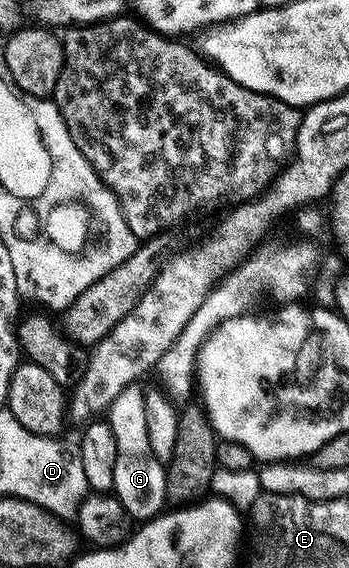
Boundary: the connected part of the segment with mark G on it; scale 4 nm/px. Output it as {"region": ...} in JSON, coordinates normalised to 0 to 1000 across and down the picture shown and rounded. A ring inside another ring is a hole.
{"region":[[[401,680],[358,681],[324,711],[315,713],[307,725],[307,743],[318,762],[330,762],[330,847],[324,849],[321,870],[364,896],[372,914],[401,917],[436,917],[464,905],[476,891],[473,871],[473,831],[476,817],[461,815],[433,798],[433,776],[421,776],[421,720],[415,718],[415,688]]]}

